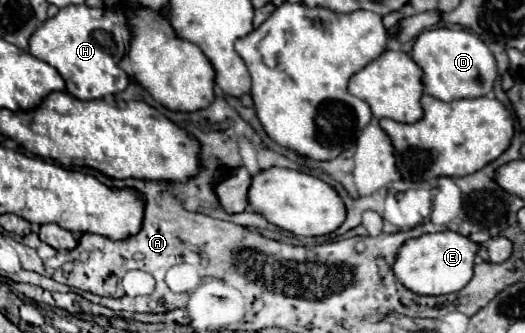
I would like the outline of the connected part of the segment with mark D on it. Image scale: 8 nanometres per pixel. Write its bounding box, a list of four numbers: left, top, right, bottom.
[412,27,498,101]

